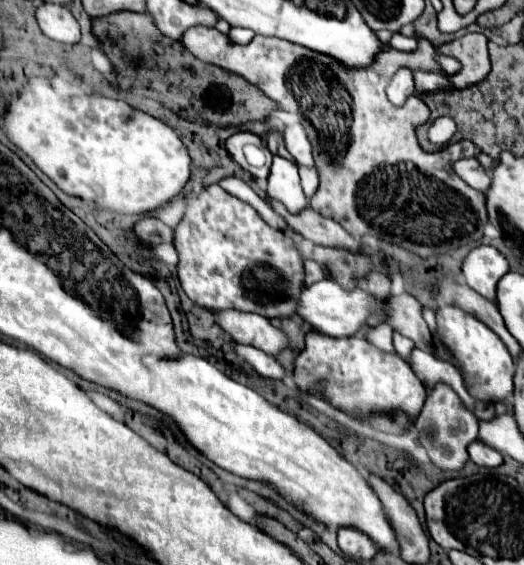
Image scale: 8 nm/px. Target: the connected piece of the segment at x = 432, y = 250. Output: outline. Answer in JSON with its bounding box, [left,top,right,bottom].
[181,26,491,258]

